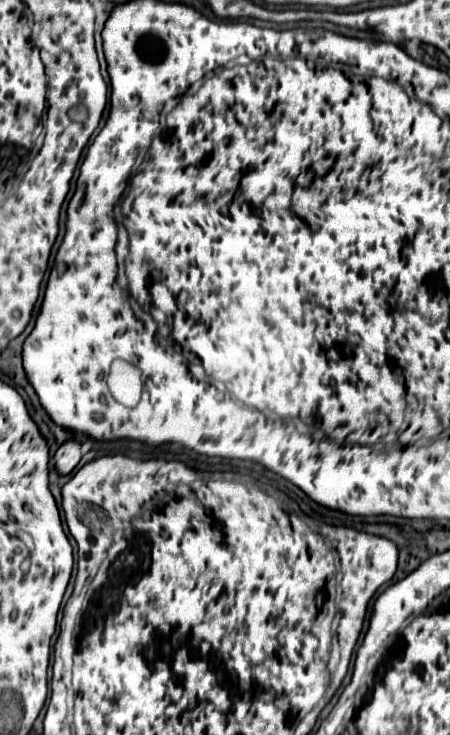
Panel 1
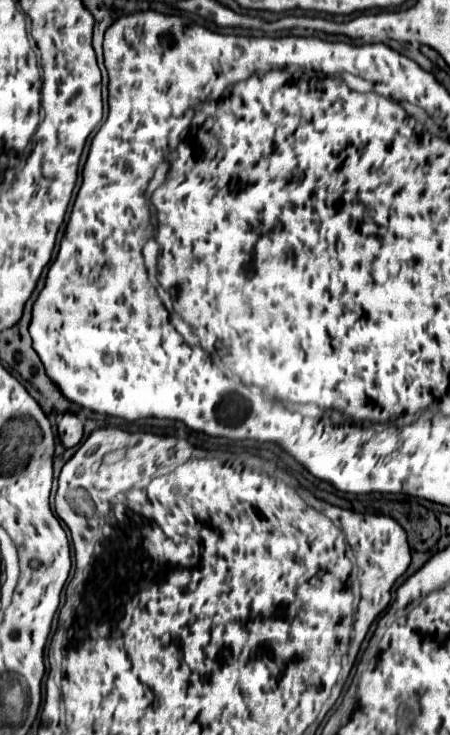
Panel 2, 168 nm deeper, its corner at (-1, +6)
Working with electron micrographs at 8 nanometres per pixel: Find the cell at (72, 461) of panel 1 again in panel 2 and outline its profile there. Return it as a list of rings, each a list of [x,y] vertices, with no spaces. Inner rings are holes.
[[[65,412],[59,422],[59,438],[67,448],[79,444],[83,438],[83,422],[75,414]]]

